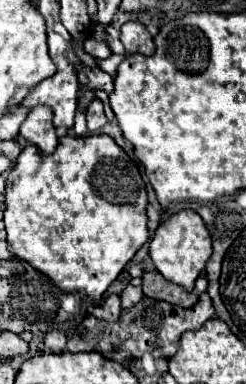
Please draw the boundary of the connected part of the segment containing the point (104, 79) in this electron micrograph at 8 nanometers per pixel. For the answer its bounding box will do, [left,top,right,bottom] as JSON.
[78,64,114,94]

